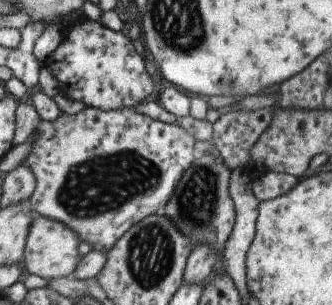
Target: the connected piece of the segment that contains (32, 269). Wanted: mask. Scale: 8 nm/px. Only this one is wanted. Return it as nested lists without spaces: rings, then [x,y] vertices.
[[[37,215],[28,241],[25,262],[27,269],[33,275],[47,280],[58,278],[72,278],[79,271],[81,259],[81,235],[74,228],[63,222],[44,215]]]

